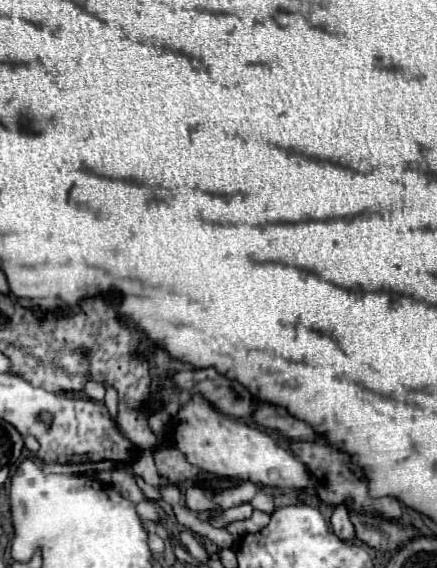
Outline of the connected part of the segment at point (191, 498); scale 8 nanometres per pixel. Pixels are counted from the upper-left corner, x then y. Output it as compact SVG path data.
M189 487L185 491L185 505L191 511L211 511L211 513L219 513L221 511L199 487Z

